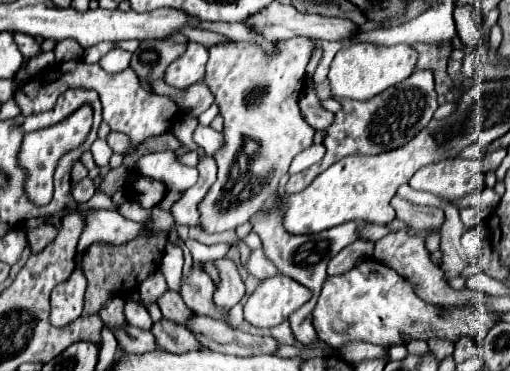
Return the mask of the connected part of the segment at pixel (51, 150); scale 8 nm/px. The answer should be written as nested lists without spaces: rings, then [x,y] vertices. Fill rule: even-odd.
[[[79,107],[77,111],[73,111],[69,117],[65,117],[57,125],[47,127],[47,129],[39,129],[39,131],[33,131],[33,133],[25,135],[23,145],[21,145],[21,151],[19,151],[19,163],[29,173],[25,191],[27,191],[27,195],[37,205],[45,205],[43,199],[47,199],[47,201],[51,199],[51,195],[53,195],[53,173],[57,169],[59,159],[65,153],[69,153],[71,149],[79,147],[87,139],[89,131],[91,131],[91,125],[93,125],[93,109],[91,107]]]

